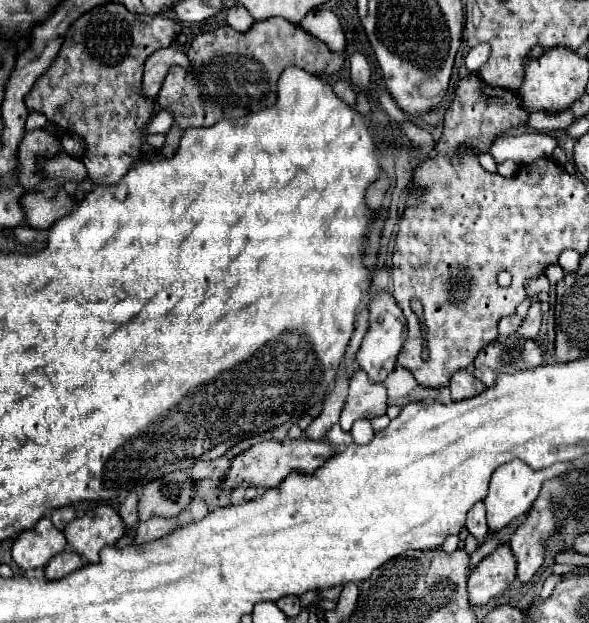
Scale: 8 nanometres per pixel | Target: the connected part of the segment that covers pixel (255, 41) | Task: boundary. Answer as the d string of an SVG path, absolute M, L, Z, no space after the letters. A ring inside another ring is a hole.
M272 17L266 21L256 21L246 33L234 31L228 25L200 33L190 43L188 59L190 71L172 67L156 99L160 109L174 115L174 123L166 133L166 143L160 149L164 157L170 157L178 149L182 131L188 127L210 127L220 119L236 119L274 105L276 81L288 65L302 67L312 75L332 75L342 69L346 55L332 53L300 25L282 17Z

